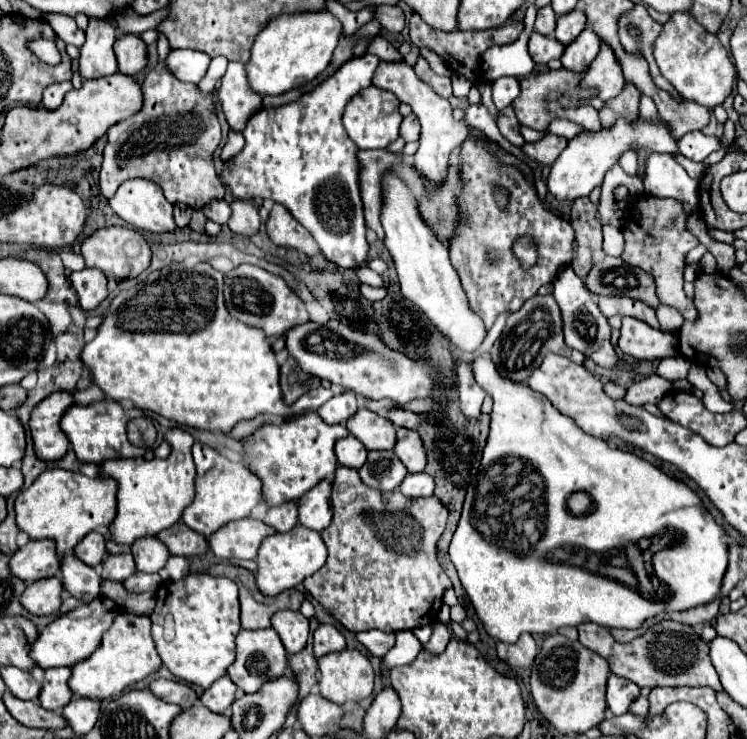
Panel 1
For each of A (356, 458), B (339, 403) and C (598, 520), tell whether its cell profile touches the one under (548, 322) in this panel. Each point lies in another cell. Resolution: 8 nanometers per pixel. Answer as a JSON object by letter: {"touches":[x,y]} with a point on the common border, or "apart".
{"A":"apart","B":"apart","C":{"touches":[500,372]}}

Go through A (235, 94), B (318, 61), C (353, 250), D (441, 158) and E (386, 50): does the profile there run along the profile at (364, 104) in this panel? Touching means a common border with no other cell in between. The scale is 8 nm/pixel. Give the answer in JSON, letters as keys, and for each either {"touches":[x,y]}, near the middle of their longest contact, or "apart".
{"A":"apart","B":"apart","C":{"touches":[343,113]},"D":{"touches":[387,90]},"E":"apart"}

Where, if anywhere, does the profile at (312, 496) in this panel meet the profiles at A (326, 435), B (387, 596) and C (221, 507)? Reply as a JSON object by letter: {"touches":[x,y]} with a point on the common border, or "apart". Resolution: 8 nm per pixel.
{"A":{"touches":[315,485]},"B":{"touches":[331,507]},"C":"apart"}

